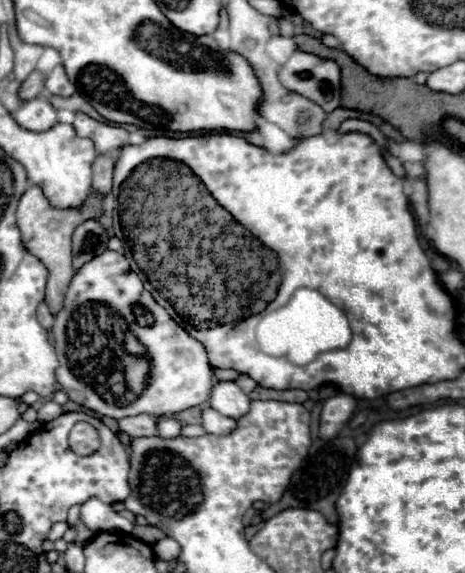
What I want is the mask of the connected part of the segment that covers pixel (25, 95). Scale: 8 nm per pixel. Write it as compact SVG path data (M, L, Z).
M33 71L25 83L21 85L19 89L19 95L21 99L35 99L35 97L41 97L45 95L45 87L43 87L43 75L39 71Z

